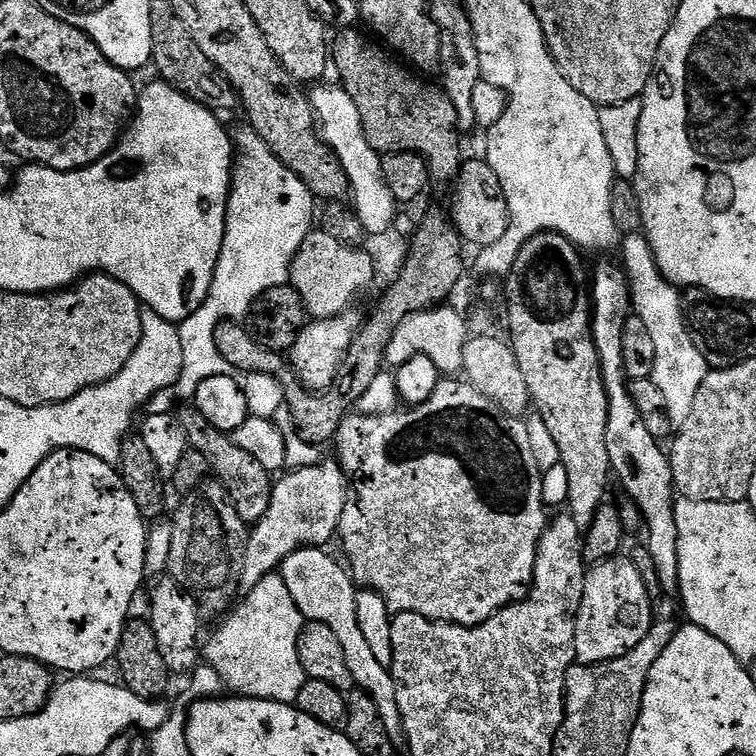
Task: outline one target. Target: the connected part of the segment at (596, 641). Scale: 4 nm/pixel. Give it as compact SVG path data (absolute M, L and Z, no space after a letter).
M613 558L591 565L584 574L582 606L576 619L575 663L601 664L634 650L654 623L652 608L654 602L646 594L646 582L642 582L632 559Z

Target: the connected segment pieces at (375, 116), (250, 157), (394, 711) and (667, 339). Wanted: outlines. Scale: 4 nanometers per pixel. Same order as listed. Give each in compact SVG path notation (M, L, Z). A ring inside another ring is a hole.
M356 26L341 28L335 33L336 36L331 37L330 60L334 72L336 68L340 75L339 83L350 94L350 98L354 98L358 114L362 114L366 142L370 142L370 146L374 146L379 153L385 150L417 152L427 162L428 175L433 181L455 181L462 167L462 133L454 102L450 102L443 87L436 85L435 88L427 84L423 75L405 66L391 51L385 50L379 43L368 44L369 37L364 37L358 29Z
M244 122L241 128L232 128L230 135L234 145L234 167L232 169L232 188L228 191L228 209L226 210L226 230L222 250L218 254L218 266L214 270L214 278L210 286L210 294L190 318L179 321L180 337L182 338L182 374L176 379L174 393L180 402L192 402L200 383L215 375L231 373L230 362L218 354L216 345L216 327L225 322L240 322L247 317L252 304L266 290L274 286L289 283L292 263L302 246L302 242L313 231L314 221L318 216L318 200L312 192L294 174L292 169L286 167L262 142L262 138L253 130L252 125Z
M323 547L300 548L287 556L278 569L278 575L286 582L286 590L290 590L290 598L294 598L305 621L330 626L330 630L334 630L338 643L342 645L342 654L346 654L346 666L350 666L356 688L374 698L374 706L378 706L378 714L382 717L382 726L386 726L388 737L393 742L403 741L404 727L402 714L398 710L398 690L394 686L394 678L390 669L378 662L377 656L366 643L362 629L358 627L357 585L349 569L324 551Z
M643 231L629 232L623 237L624 260L622 267L628 278L628 293L632 295L632 312L650 330L654 337L654 374L652 381L666 397L666 410L673 414L689 412L694 406L698 386L708 377L709 367L684 321L684 298L681 289L670 283L658 270L654 250Z

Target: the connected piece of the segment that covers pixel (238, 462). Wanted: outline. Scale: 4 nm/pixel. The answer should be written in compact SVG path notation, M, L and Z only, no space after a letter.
M184 406L181 412L175 413L175 418L185 431L188 447L198 450L198 454L206 454L206 462L211 475L219 480L230 494L234 506L238 510L238 518L249 526L255 526L270 510L272 498L273 473L266 470L266 466L260 465L247 450L241 450L232 440L231 435L223 432L202 416L195 406Z

